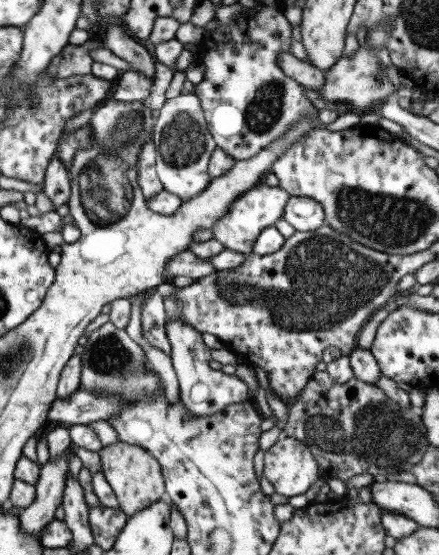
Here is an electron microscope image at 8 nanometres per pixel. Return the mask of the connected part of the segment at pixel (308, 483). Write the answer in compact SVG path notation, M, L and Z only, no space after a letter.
M282 437L265 451L263 474L274 485L276 494L291 498L305 494L321 477L321 471L310 447L290 437Z

